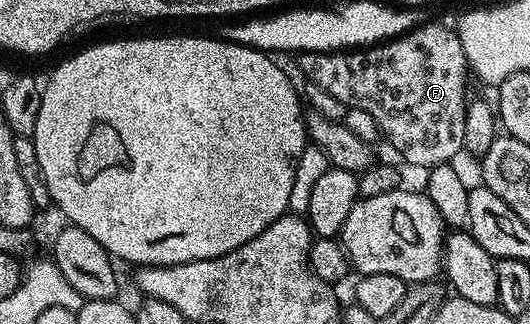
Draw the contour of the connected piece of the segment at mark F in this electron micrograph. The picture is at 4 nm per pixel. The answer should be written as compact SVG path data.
M426 22L413 31L386 40L384 43L374 44L373 47L360 47L356 50L334 52L302 52L296 57L296 60L298 66L301 67L302 74L306 76L304 79L308 83L318 84L323 90L327 90L327 94L331 94L331 98L339 98L339 102L345 105L346 109L367 110L367 114L371 114L371 118L375 118L380 135L389 139L390 146L407 163L414 164L415 167L422 168L422 170L428 170L434 168L436 164L448 164L456 161L456 156L462 155L465 146L465 109L467 107L465 87L469 84L469 78L471 79L471 69L468 59L465 57L463 46L460 44L460 39L452 27L444 28L441 24Z

